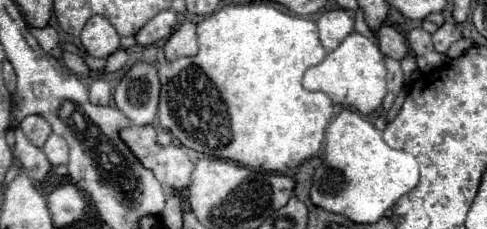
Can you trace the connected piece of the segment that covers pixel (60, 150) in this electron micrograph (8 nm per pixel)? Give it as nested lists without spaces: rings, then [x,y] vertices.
[[[50,135],[46,145],[44,145],[44,155],[48,157],[48,161],[52,163],[52,167],[56,165],[66,165],[68,163],[68,143],[60,137],[60,135]]]

